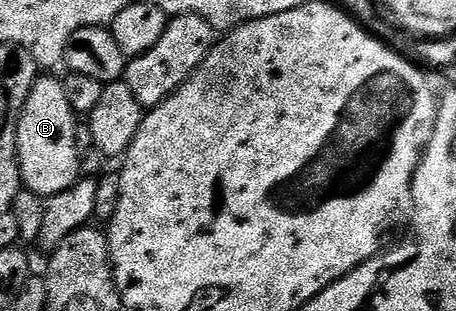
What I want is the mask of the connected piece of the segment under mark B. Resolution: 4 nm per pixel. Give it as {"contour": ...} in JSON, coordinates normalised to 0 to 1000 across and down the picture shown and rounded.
{"contour":[[[116,238],[92,241],[55,318],[46,383],[37,389],[37,524],[46,531],[46,588],[61,614],[105,637],[167,592],[178,553],[169,469],[171,376],[143,299],[140,267]]]}

